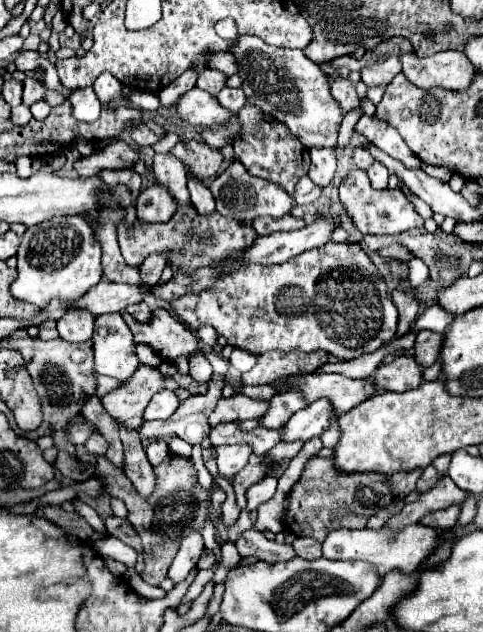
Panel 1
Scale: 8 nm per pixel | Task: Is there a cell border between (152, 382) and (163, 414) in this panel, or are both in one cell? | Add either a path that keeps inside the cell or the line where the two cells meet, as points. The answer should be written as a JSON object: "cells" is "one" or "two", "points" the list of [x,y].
{"cells":"two","points":[[144,421],[143,414],[147,404],[161,390],[176,392],[180,401]]}

